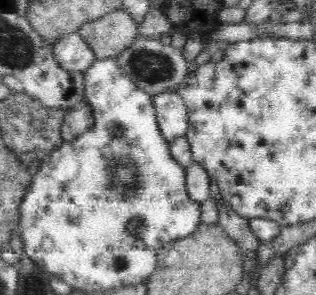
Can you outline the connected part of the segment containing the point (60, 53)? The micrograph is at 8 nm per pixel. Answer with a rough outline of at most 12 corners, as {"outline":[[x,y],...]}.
{"outline":[[77,32],[53,45],[64,69],[84,72],[97,58]]}

